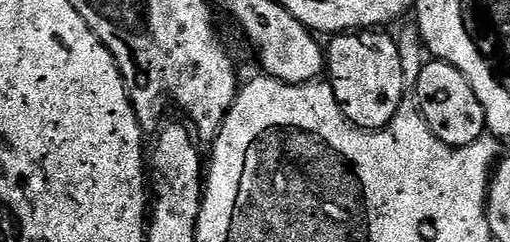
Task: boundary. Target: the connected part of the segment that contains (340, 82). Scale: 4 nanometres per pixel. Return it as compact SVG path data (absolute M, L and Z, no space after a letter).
M385 30L343 32L327 44L327 82L333 88L343 114L366 130L380 130L397 117L407 91L401 48Z

